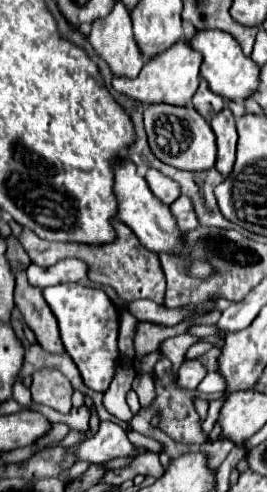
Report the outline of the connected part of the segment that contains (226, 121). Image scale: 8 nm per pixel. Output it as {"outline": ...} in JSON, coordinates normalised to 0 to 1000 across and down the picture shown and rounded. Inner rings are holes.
{"outline":[[[843,215],[798,244],[790,260],[813,280],[813,333],[805,341],[850,358],[873,346],[880,329],[880,297],[888,297],[888,264],[880,264],[880,236]]]}

